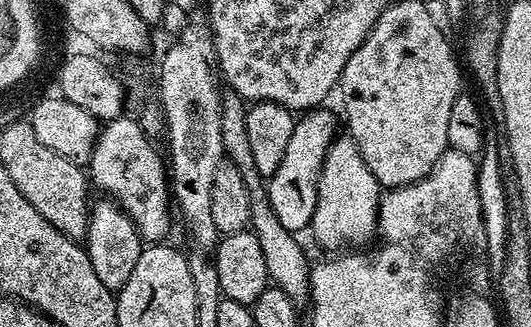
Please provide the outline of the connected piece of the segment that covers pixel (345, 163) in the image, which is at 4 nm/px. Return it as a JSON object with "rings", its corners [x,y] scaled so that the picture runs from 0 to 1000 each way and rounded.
{"rings":[[[640,410],[623,434],[593,575],[597,627],[589,639],[582,706],[593,716],[595,737],[616,774],[631,774],[640,761],[676,761],[685,752],[682,743],[708,728],[718,575],[695,505],[687,505],[687,480],[680,480],[680,456],[659,410]]]}

